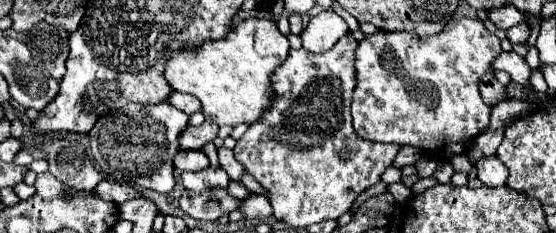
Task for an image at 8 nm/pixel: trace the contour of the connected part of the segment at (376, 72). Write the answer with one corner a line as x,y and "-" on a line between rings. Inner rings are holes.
460,19
450,29
430,37
416,37
406,31
368,35
356,49
358,83
352,97
352,119
358,139
412,145
438,157
464,153
470,141
480,135
490,121
490,107
480,95
480,79
492,71
492,63
500,53
500,39
490,33
480,19

